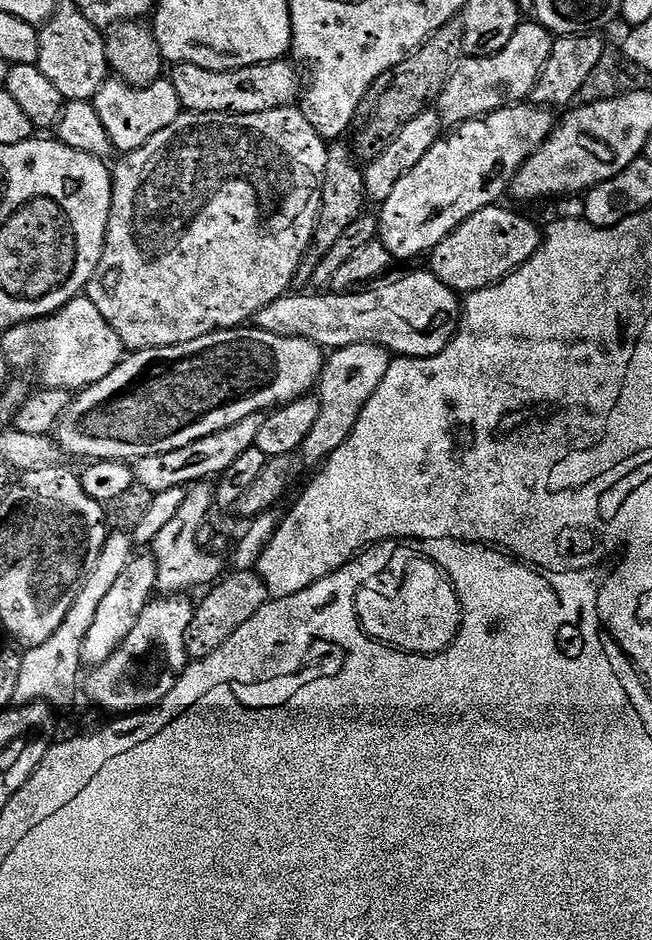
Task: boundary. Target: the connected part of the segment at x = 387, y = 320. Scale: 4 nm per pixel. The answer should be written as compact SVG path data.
M431 270L412 272L381 288L371 288L332 296L285 294L256 313L254 324L270 334L301 336L325 350L355 344L380 344L397 357L416 360L438 355L456 335L462 315L461 297Z

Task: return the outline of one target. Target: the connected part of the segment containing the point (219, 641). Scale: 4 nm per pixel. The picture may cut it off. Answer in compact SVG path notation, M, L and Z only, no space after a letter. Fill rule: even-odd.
M236 570L231 575L229 580L221 579L211 589L213 592L201 604L195 605L192 621L186 630L186 650L193 661L205 660L214 650L218 650L218 646L226 643L230 634L238 630L238 626L250 622L256 611L270 599L261 577L255 571Z

